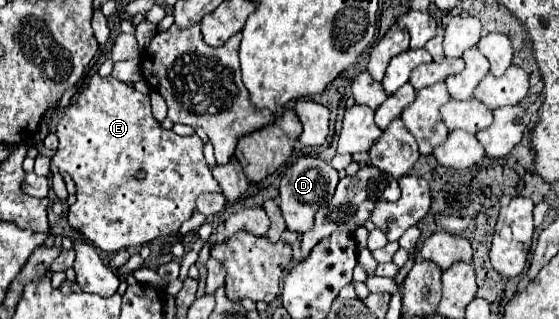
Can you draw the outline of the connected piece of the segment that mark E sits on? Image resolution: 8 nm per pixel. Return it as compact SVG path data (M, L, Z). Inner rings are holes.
M95 73L89 79L87 87L59 119L57 137L59 149L51 161L61 171L67 171L77 185L77 201L69 207L67 215L69 225L71 229L79 229L85 239L105 253L117 253L127 247L145 245L159 235L177 233L181 223L191 219L195 199L201 193L221 191L203 157L203 141L199 135L181 137L173 131L163 131L151 115L149 95L137 93L131 85L125 85L111 75L101 77ZM137 171L143 171L145 177L137 179Z

